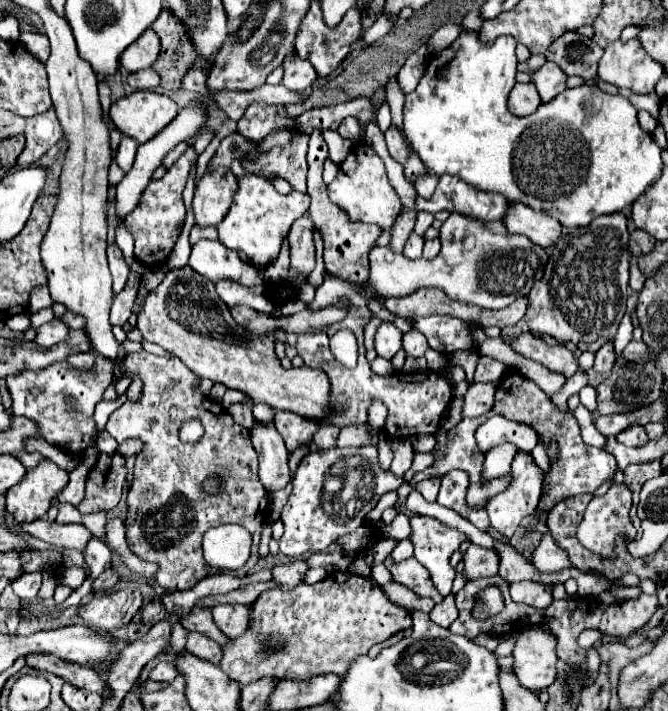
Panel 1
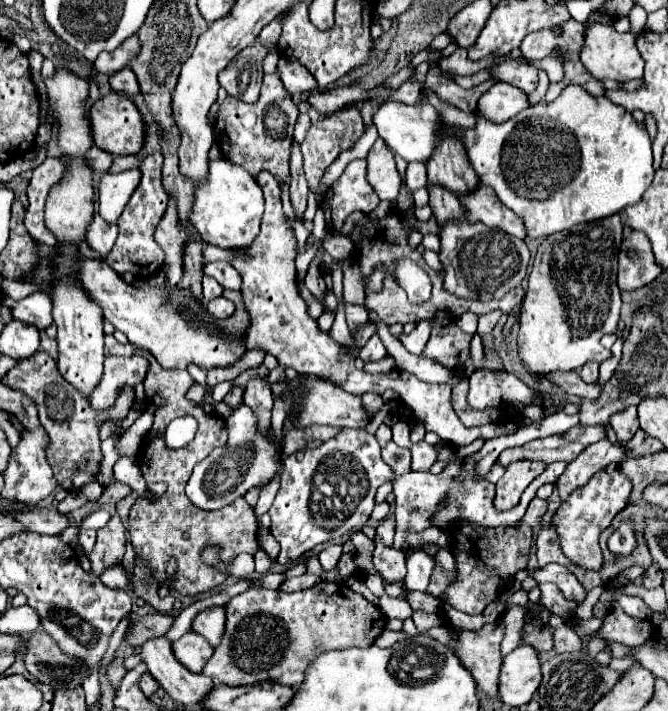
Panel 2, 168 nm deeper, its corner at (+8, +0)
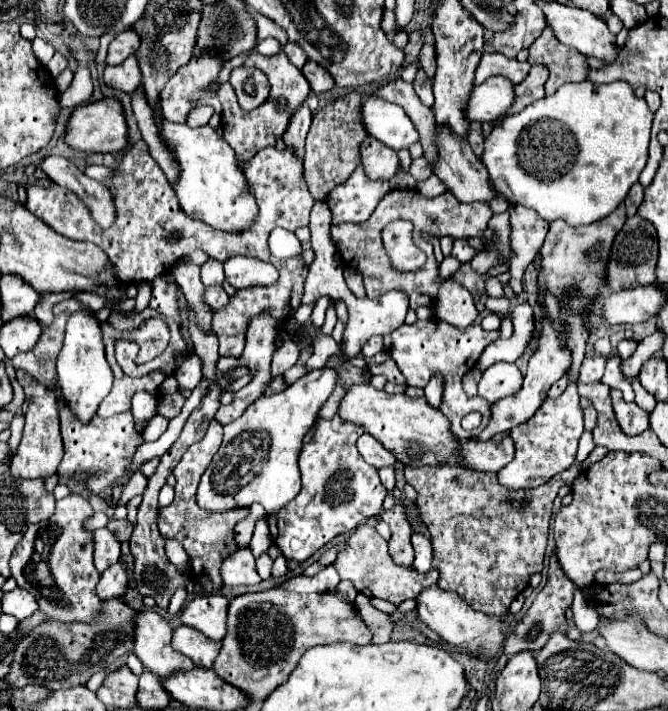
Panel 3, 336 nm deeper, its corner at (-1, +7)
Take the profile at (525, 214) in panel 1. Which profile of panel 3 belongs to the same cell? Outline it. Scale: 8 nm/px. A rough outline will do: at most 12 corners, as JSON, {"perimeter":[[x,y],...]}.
{"perimeter":[[437,133],[435,175],[461,203],[491,203],[489,171],[469,143]]}

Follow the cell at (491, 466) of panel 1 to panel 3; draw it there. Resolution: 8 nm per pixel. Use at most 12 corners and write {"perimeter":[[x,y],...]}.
{"perimeter":[[317,419],[301,493],[267,517],[301,563],[383,513],[387,489],[357,451],[361,427]]}

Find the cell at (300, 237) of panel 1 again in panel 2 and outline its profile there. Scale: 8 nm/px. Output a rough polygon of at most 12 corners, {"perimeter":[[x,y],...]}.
{"perimeter":[[292,142],[290,200],[298,214],[306,210],[308,184],[302,156]]}

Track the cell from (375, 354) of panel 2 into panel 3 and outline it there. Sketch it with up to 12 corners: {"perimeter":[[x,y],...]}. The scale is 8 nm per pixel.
{"perimeter":[[371,337],[363,347],[365,357],[383,351],[383,337]]}

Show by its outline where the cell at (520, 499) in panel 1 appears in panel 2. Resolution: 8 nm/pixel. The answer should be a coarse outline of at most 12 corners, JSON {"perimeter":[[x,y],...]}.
{"perimeter":[[538,460],[512,462],[496,482],[494,504],[510,510],[546,470]]}

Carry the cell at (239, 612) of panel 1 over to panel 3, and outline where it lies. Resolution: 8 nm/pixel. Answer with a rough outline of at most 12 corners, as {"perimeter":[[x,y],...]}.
{"perimeter":[[197,595],[181,623],[213,641],[227,633],[229,599]]}

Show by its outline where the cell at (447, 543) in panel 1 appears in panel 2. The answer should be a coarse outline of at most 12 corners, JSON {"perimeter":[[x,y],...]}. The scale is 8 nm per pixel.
{"perimeter":[[424,550],[406,558],[408,590],[426,590],[434,558]]}

